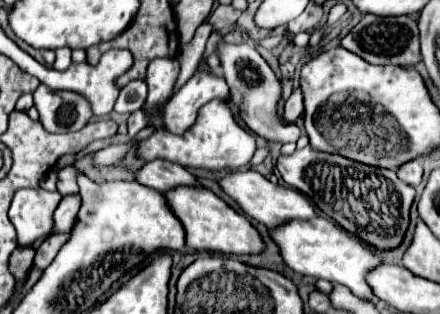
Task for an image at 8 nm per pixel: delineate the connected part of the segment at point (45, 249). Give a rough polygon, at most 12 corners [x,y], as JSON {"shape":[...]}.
{"shape":[[71,232],[51,234],[37,248],[33,264],[47,268]]}

